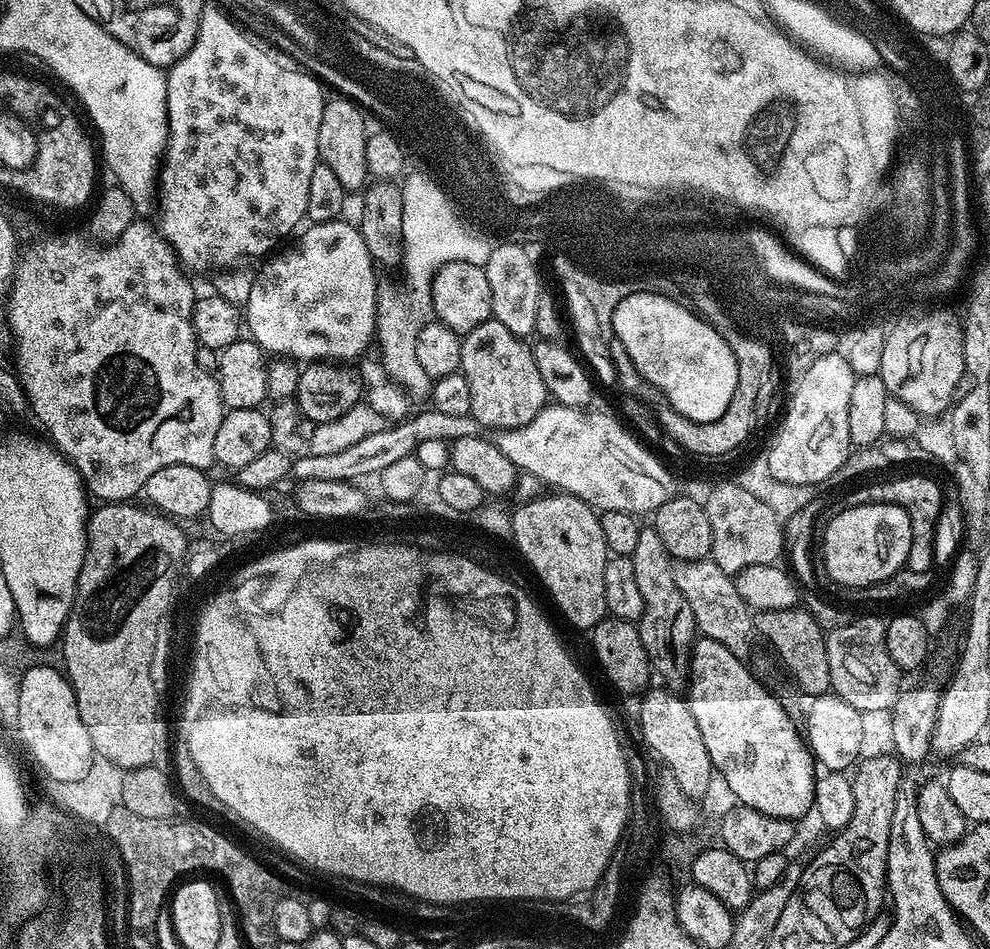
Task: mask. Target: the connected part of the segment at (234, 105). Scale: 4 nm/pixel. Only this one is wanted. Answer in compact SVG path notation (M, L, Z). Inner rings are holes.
M208 2L205 3L200 15L198 34L194 38L190 50L182 59L177 60L167 69L168 145L164 148L158 173L158 206L160 202L160 209L156 212L154 224L160 235L164 237L164 241L176 253L177 261L189 273L208 272L211 268L220 268L216 270L235 269L237 266L243 265L240 264L243 260L252 260L259 252L266 251L268 244L282 239L283 236L291 237L305 223L308 214L306 201L310 198L310 178L314 175L314 166L320 158L318 126L322 126L322 110L326 93L322 90L324 88L321 81L303 67L300 60L287 51L284 52L279 52L276 48L263 48L258 41L251 40L218 5Z

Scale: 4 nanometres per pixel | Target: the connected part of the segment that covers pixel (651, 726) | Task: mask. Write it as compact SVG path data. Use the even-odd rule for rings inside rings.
M672 690L664 692L643 693L644 701L640 704L640 732L648 743L648 748L660 760L668 763L672 771L671 779L689 798L701 798L708 792L714 780L714 769L710 762L710 754L706 750L706 742L702 742L702 730L694 722L694 714L690 710L687 699Z

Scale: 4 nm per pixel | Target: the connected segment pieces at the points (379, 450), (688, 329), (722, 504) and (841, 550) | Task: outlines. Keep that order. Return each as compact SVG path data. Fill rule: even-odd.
M433 408L411 415L397 424L384 427L367 438L362 438L346 450L337 454L314 455L309 454L297 457L293 461L291 475L295 481L346 481L348 483L359 481L358 478L378 476L382 470L399 459L413 455L416 448L431 439L438 441L453 441L462 437L478 437L485 433L485 429L477 419L469 415L442 414Z
M632 293L614 310L612 331L641 378L663 395L675 412L682 413L693 424L709 424L722 418L726 406L730 406L730 398L734 398L734 386L738 386L738 366L734 352L724 349L724 344L710 334L703 317L668 297Z
M717 488L704 505L711 517L712 555L710 559L729 574L759 564L776 564L786 547L785 525L774 510L751 493L750 488Z
M863 504L842 510L824 528L824 568L844 588L871 589L890 579L908 563L912 523L897 504Z

